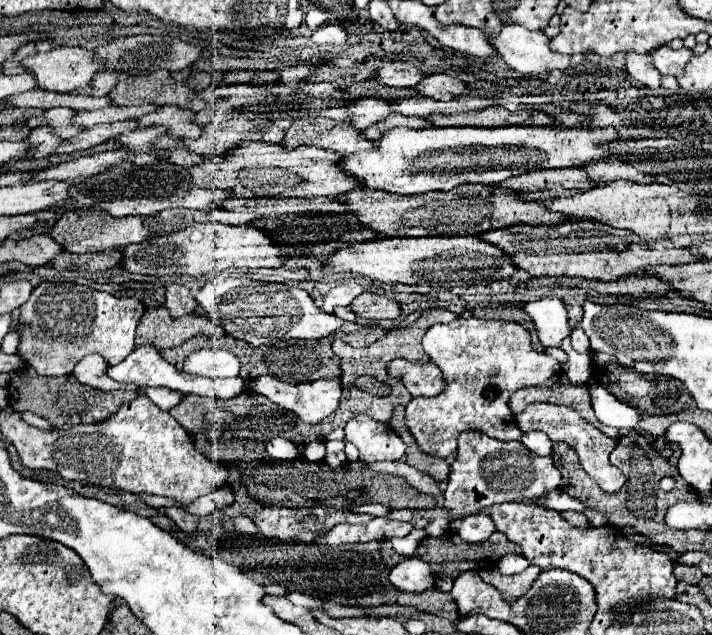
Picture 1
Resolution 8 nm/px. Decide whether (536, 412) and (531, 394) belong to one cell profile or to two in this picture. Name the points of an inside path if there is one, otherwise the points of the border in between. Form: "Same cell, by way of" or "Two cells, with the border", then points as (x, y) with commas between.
Two cells, with the border (515, 416), (521, 414), (527, 408), (527, 405), (531, 405), (531, 403), (538, 402), (568, 405), (569, 407), (575, 409), (576, 411)

